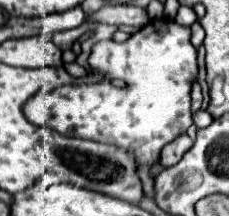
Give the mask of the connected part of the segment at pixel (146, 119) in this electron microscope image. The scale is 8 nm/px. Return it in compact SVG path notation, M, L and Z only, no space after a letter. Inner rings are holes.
M152 20L140 32L130 36L126 42L104 40L92 46L88 56L88 76L92 72L100 72L104 78L96 84L68 84L56 90L40 90L24 104L24 116L44 128L52 128L66 136L78 136L94 142L112 144L116 148L128 150L134 158L138 168L154 166L160 160L160 150L172 142L174 138L186 134L192 124L190 116L190 84L198 76L196 66L196 48L190 44L190 28L180 26L170 20ZM122 78L128 86L114 88L112 80Z

